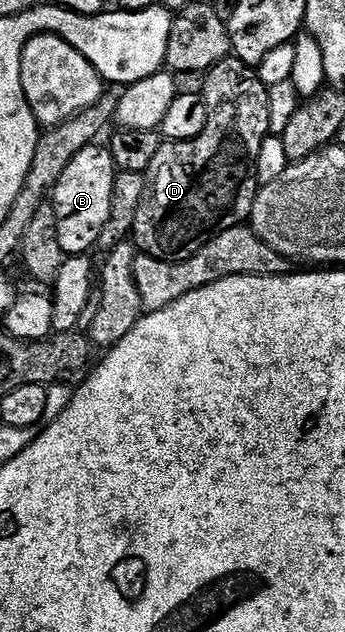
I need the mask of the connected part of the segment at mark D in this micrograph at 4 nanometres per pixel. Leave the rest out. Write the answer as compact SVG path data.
M237 57L220 61L211 71L205 72L205 74L206 84L201 97L206 102L206 108L208 109L208 125L204 125L204 133L200 133L200 137L195 139L163 142L160 153L156 153L156 161L152 161L149 172L146 175L146 196L140 205L140 213L136 213L136 225L134 226L132 242L141 254L151 255L160 261L172 261L173 263L184 261L188 257L200 253L200 249L204 249L204 245L208 245L208 241L212 241L217 235L224 233L224 229L243 226L250 218L254 202L260 190L258 174L254 166L256 165L256 157L260 157L260 145L270 135L267 86L262 83L261 77L258 76L255 68L249 67L243 59Z

